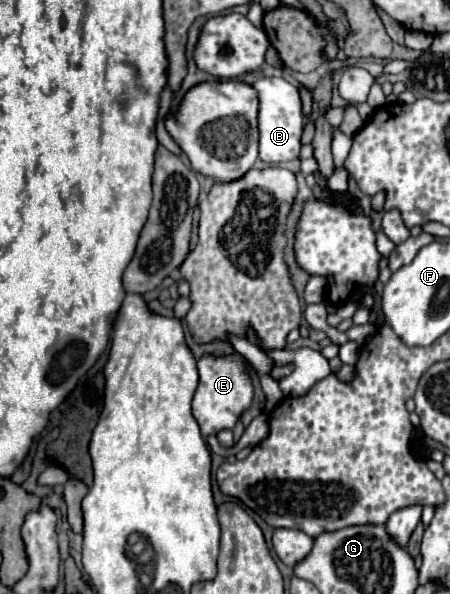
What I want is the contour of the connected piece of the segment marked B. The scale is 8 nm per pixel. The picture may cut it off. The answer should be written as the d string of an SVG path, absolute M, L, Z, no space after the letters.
M265 77L253 83L259 99L259 159L265 163L283 163L299 157L301 131L303 131L303 113L299 89L281 77Z

